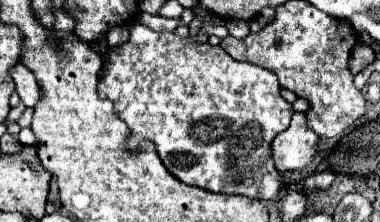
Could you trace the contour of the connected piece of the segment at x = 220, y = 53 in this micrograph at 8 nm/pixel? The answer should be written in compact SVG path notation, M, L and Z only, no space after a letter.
M135 23L131 27L131 39L109 51L109 55L105 57L105 69L103 75L99 79L99 97L109 97L115 103L115 111L117 115L127 123L129 127L129 139L125 143L125 147L129 151L139 151L143 141L151 141L155 143L157 155L161 157L163 165L169 169L169 173L173 177L177 177L179 181L187 183L187 185L195 185L195 187L203 187L207 191L215 191L215 193L235 193L235 195L247 195L247 197L255 197L255 199L275 199L281 187L281 175L273 165L271 159L271 141L275 135L279 135L281 131L285 131L289 127L293 109L291 103L287 103L281 95L279 95L279 83L275 73L257 67L253 63L247 61L235 61L231 59L221 47L211 47L207 43L197 43L191 37L179 37L175 35L175 31L153 31L141 23Z

